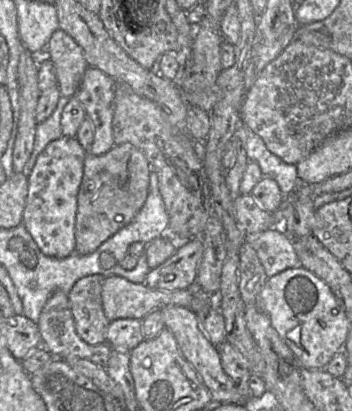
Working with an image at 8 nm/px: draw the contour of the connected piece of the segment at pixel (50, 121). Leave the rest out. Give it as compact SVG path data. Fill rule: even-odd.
M61 96L53 113L42 123L37 124L34 147L25 164L23 173L30 175L40 153L53 140L62 137L61 116L64 107L70 101L70 97Z

